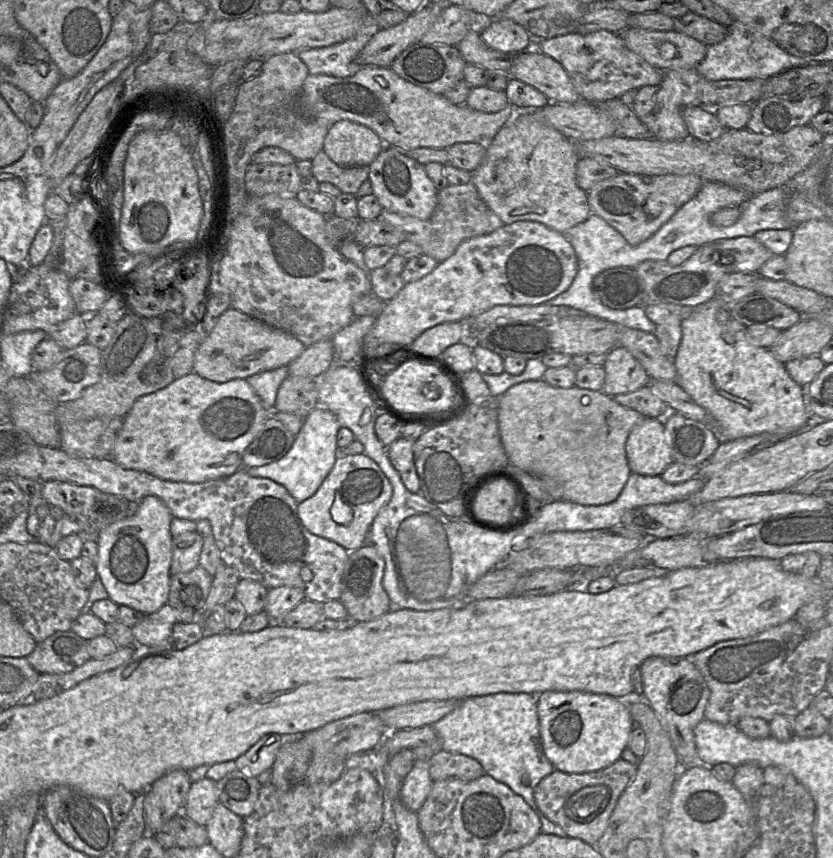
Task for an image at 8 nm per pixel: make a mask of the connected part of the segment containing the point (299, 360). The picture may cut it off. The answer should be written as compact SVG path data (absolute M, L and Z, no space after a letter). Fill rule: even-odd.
M322 340L308 347L288 365L289 375L318 378L333 365L333 342Z

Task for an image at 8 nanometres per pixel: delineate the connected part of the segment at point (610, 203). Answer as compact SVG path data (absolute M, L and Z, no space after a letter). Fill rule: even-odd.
M620 173L594 185L587 193L591 213L604 219L631 246L654 235L689 200L696 196L704 180L696 174L635 175Z

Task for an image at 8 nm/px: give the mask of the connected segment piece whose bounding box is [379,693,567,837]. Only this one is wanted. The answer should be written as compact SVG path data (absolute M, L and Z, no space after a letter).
M497 693L463 699L451 713L431 725L439 741L422 747L403 750L395 755L388 752L385 764L379 769L384 780L384 824L395 827L394 805L400 801L403 780L419 761L429 761L439 751L450 751L476 759L485 773L509 786L538 815L541 832L567 836L563 829L550 821L538 808L534 791L540 781L553 773L555 767L546 757L541 742L538 718L539 693Z

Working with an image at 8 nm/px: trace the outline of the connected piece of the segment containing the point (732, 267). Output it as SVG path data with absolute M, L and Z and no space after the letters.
M753 236L721 239L710 243L720 252L720 265L726 273L758 273L774 254Z

